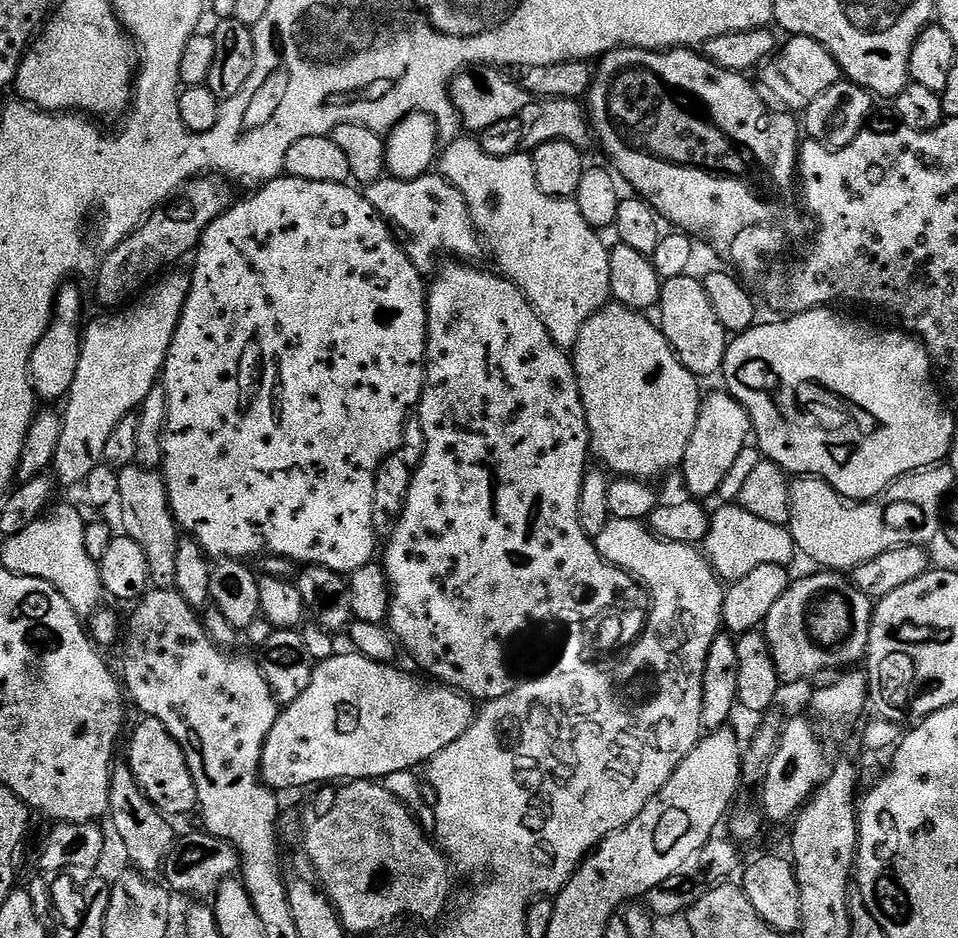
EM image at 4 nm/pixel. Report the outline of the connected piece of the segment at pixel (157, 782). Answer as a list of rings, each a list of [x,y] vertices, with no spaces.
[[[144,716],[136,724],[136,729],[127,737],[128,757],[126,763],[132,769],[138,786],[146,794],[146,798],[169,817],[177,818],[183,812],[197,807],[194,778],[190,774],[190,766],[186,766],[186,754],[182,754],[182,746],[174,742],[170,730],[158,722],[158,718]]]

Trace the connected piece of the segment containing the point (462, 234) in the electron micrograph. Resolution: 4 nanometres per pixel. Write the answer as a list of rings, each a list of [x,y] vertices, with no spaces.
[[[386,174],[378,182],[367,185],[363,193],[379,216],[383,216],[389,225],[400,227],[412,239],[406,244],[406,251],[413,266],[422,274],[433,271],[432,263],[443,252],[448,258],[460,262],[475,261],[480,248],[482,252],[480,234],[470,218],[466,198],[439,174],[419,176],[413,180],[399,180],[397,176]]]

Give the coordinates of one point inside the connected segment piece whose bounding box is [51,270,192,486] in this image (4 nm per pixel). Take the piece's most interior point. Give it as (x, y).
(122, 354)

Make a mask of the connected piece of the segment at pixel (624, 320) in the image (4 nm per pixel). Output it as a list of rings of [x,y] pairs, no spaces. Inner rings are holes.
[[[605,304],[582,326],[570,359],[576,370],[580,401],[584,404],[591,455],[595,459],[597,456],[601,460],[597,461],[617,477],[652,482],[655,476],[664,476],[671,468],[679,469],[683,465],[686,446],[690,446],[698,422],[702,391],[701,381],[680,364],[664,331],[644,316],[647,315],[643,311],[624,304]]]

